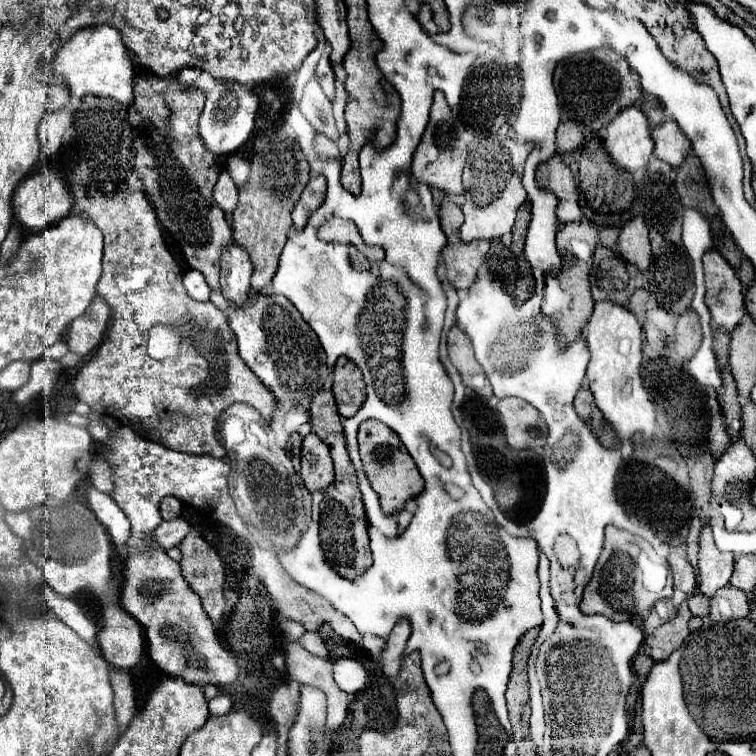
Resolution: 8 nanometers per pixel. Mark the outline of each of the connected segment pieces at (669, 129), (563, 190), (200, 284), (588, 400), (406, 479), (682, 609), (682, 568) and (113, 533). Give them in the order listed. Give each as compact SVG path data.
M666 122L652 130L654 156L678 168L690 152L690 140L680 132L676 122Z
M556 154L548 162L542 162L536 170L536 184L544 190L552 190L558 198L556 218L560 224L578 222L582 210L578 206L578 190L570 166Z
M188 270L188 272L184 274L182 284L184 284L186 294L188 294L190 298L200 300L200 302L206 302L206 300L208 300L208 296L210 296L210 288L208 288L208 284L206 284L206 280L204 280L204 276L202 276L200 272L196 272L196 270Z
M582 388L578 394L576 394L576 400L574 400L574 406L576 406L576 414L580 414L580 418L584 420L590 420L590 412L592 412L592 394L588 388Z
M376 420L362 422L360 430L358 430L358 444L360 444L360 458L364 464L364 474L368 476L372 488L378 492L382 510L386 514L400 512L408 498L414 498L424 490L424 480L416 468L412 456L402 446L398 434L392 428L388 428L382 422L376 422Z
M682 602L678 606L678 614L674 620L664 622L662 626L658 626L654 632L650 632L642 646L640 652L650 656L652 660L666 660L678 646L682 646L682 642L688 636L688 620L690 620L690 610L688 604Z
M672 552L670 554L670 566L674 572L674 588L682 590L686 594L694 594L696 592L696 574L686 558L684 552Z
M96 488L88 490L88 504L90 504L92 512L96 514L96 518L100 518L100 522L104 522L112 544L118 548L126 546L126 542L130 538L130 522L128 522L126 514L118 508L118 504L110 496L98 492Z

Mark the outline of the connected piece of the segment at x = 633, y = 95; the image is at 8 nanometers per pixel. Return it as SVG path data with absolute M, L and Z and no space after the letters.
M608 50L576 54L570 62L560 62L554 72L554 88L562 112L592 134L602 132L622 108L636 104L642 96L640 78L636 72L630 70L622 56Z

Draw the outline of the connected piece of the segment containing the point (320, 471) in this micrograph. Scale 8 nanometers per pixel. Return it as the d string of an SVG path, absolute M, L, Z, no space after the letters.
M308 434L302 442L300 476L310 494L318 490L326 490L334 478L334 468L332 468L332 458L328 454L328 446L316 434Z

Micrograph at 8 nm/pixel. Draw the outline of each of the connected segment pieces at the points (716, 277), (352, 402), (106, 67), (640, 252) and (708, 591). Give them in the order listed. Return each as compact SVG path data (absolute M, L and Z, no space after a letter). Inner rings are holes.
M718 250L704 254L704 272L706 306L712 316L710 326L712 330L728 330L728 334L732 334L734 326L746 316L744 288Z
M338 358L334 366L334 386L332 386L338 412L344 418L350 418L360 410L366 398L366 386L362 380L362 372L348 358Z
M92 26L78 30L46 64L46 70L62 76L70 88L70 94L82 98L86 94L102 96L102 98L116 98L122 104L132 104L134 90L132 82L136 78L136 70L132 58L128 56L128 48L120 38L120 32L112 26Z
M634 216L626 222L620 230L618 238L620 256L626 262L632 262L640 272L644 272L650 264L650 242L648 242L648 228L642 216Z
M704 526L700 534L700 554L698 554L698 572L700 594L712 598L718 588L724 588L732 576L734 556L730 552L720 552L714 544L710 526Z

